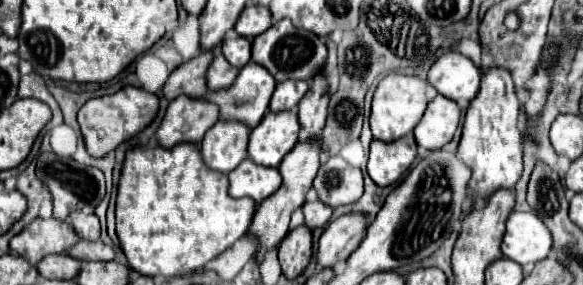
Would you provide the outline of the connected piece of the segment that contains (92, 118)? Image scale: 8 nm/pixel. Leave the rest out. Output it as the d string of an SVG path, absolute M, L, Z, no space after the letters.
M126 86L110 96L88 100L78 112L78 124L86 142L86 150L94 154L94 158L106 156L118 144L122 144L124 140L132 138L136 132L146 128L156 118L156 114L158 114L158 96L136 86Z

